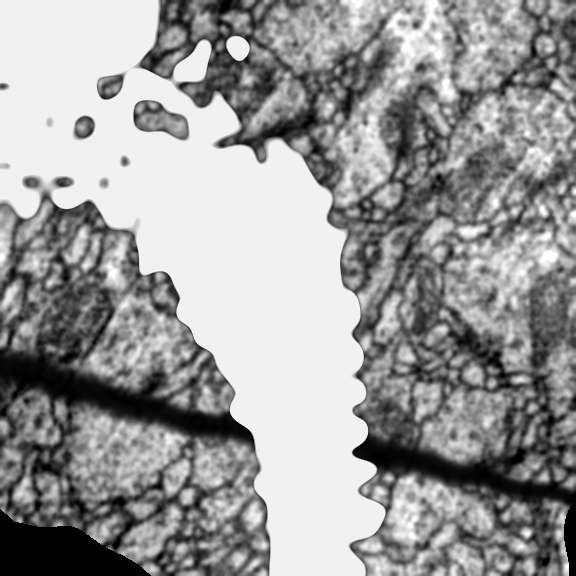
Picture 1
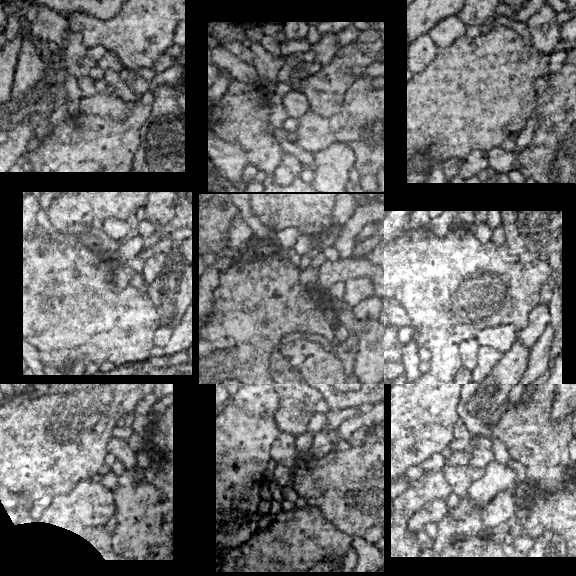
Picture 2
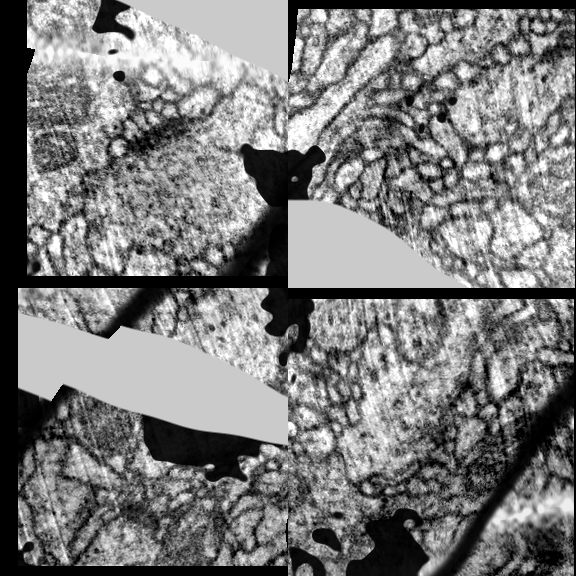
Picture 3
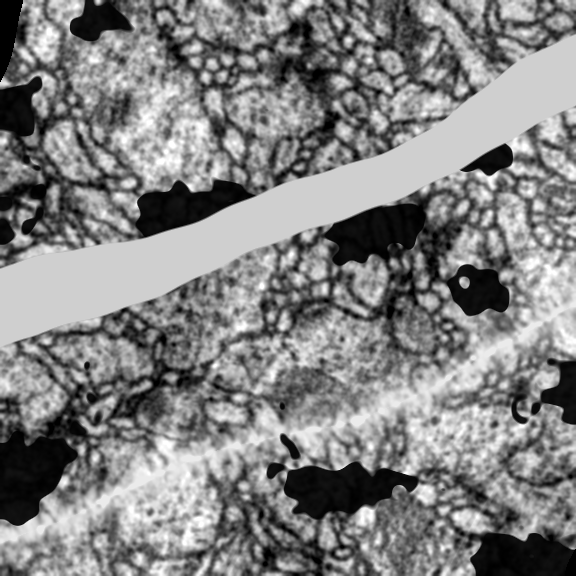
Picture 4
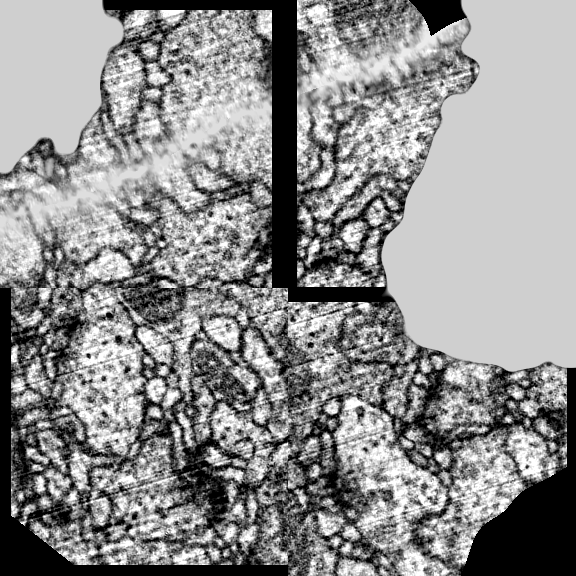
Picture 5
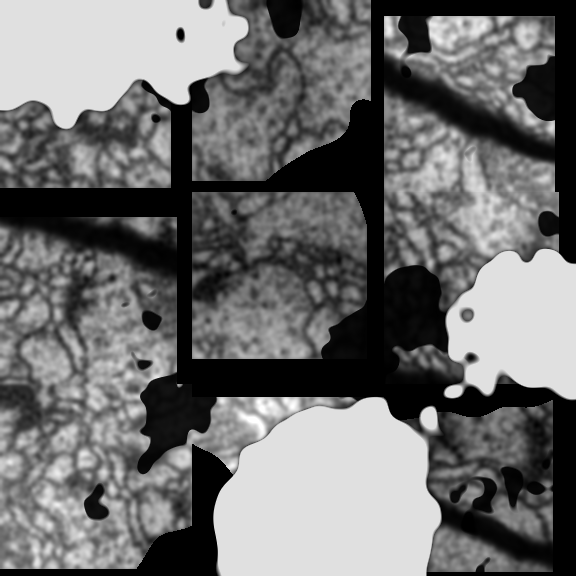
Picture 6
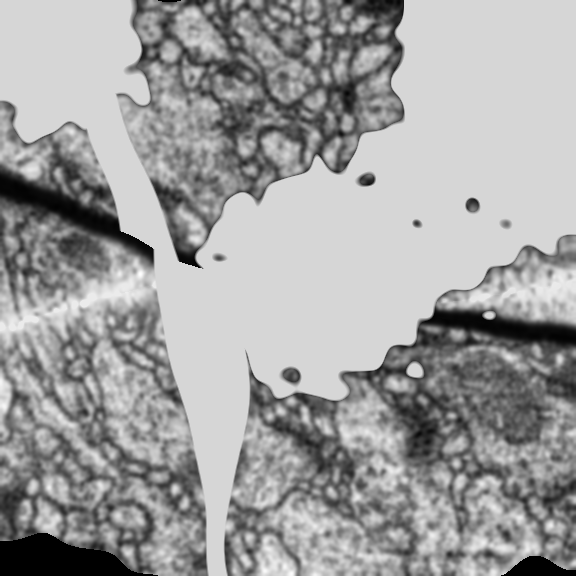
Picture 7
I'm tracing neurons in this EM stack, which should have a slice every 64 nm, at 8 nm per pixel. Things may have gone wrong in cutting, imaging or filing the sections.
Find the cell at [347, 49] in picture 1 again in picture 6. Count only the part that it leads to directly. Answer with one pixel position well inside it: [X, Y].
[235, 133]

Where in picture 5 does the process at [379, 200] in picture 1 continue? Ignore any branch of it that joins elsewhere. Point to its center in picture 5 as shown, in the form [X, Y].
[311, 449]

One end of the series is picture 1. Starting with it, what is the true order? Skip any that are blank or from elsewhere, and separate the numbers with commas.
1, 2, 7, 5, 3, 4, 6

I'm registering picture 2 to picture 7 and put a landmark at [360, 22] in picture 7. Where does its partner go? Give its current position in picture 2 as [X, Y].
[252, 36]

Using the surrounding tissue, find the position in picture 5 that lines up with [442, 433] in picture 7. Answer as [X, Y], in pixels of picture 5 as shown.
[335, 506]

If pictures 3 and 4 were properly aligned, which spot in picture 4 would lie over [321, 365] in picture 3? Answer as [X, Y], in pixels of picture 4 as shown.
[512, 370]

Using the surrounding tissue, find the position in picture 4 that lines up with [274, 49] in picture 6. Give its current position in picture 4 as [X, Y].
[507, 460]

